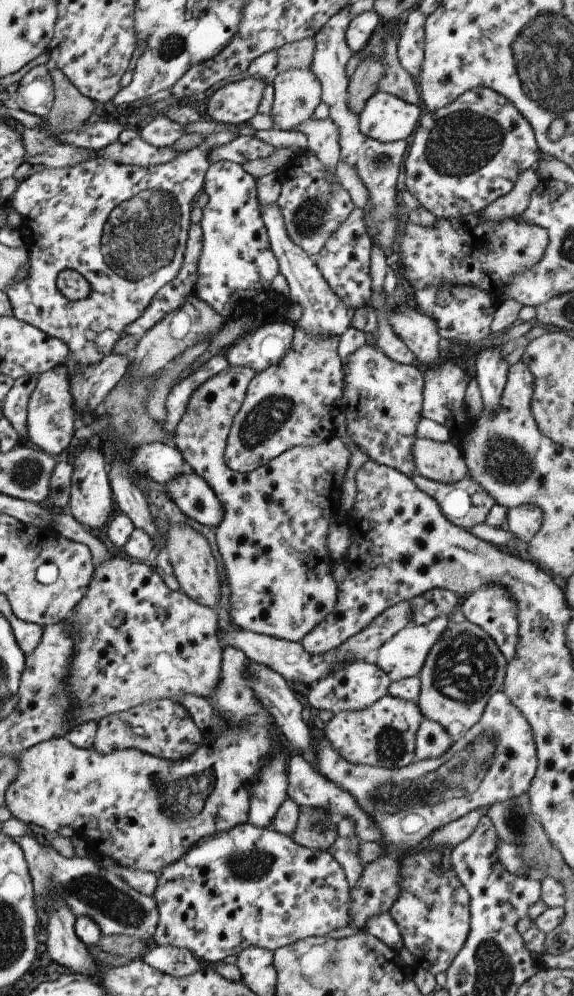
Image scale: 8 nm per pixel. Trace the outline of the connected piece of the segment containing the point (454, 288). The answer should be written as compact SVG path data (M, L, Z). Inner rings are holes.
M442 285L435 287L425 287L424 289L414 290L414 298L418 305L417 310L425 316L431 317L437 324L438 335L445 340L458 340L463 344L476 344L486 339L492 333L491 325L496 310L494 298L486 292L467 285ZM448 290L454 295L454 300L446 306L436 304L436 296L439 291Z

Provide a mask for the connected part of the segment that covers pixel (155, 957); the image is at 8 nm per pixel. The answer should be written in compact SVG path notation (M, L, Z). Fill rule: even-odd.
M158 945L150 952L143 951L142 961L174 977L186 977L200 969L200 962L190 950L171 945Z

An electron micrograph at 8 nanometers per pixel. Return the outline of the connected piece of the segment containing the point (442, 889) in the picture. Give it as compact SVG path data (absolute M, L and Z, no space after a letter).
M424 848L418 853L404 856L399 869L399 898L389 910L392 919L398 925L404 947L414 956L415 967L424 968L434 976L446 972L451 966L452 960L467 942L471 928L469 895L452 869L453 848Z

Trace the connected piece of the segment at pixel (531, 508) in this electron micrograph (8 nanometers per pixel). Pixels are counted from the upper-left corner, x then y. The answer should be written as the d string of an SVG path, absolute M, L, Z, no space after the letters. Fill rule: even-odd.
M524 504L507 510L508 529L518 539L528 543L543 526L543 511L535 505Z

